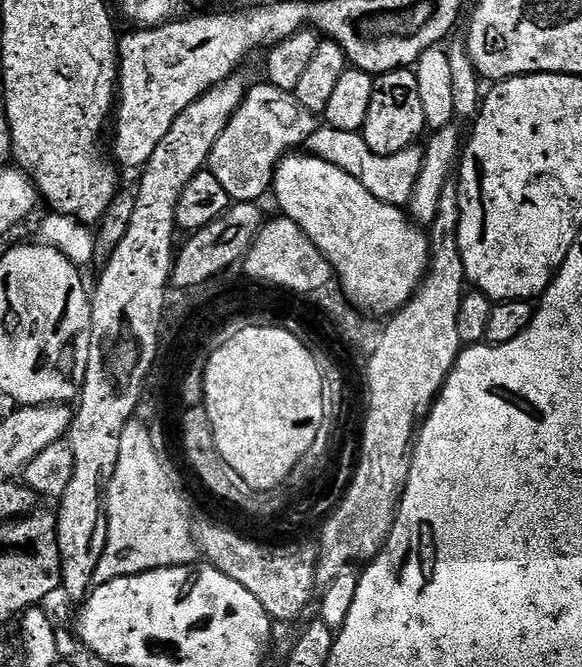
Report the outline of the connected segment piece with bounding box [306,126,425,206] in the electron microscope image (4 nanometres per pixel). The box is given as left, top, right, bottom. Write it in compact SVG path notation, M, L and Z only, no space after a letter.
M327 126L321 127L312 135L306 148L311 155L330 162L346 170L346 174L358 178L358 182L362 182L362 186L366 186L366 190L370 190L374 198L397 206L407 205L412 199L412 192L422 173L425 155L423 147L413 146L393 156L379 156L370 150L370 146L366 146L360 132L339 132Z

